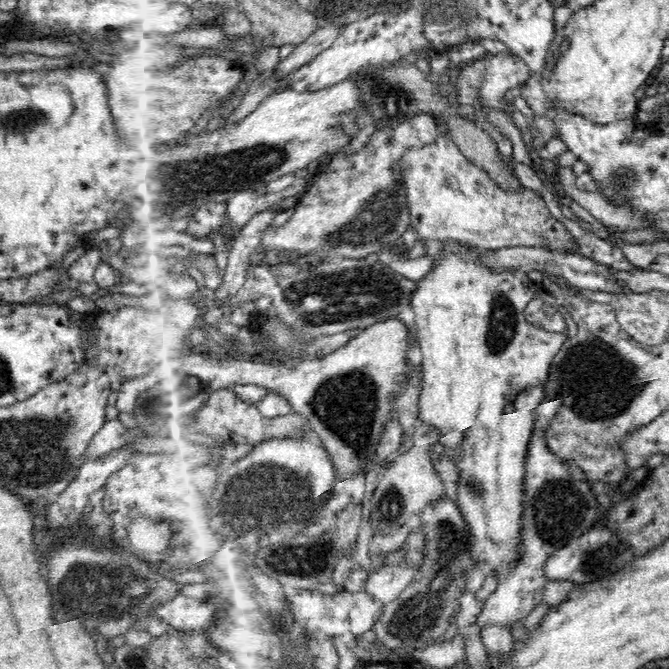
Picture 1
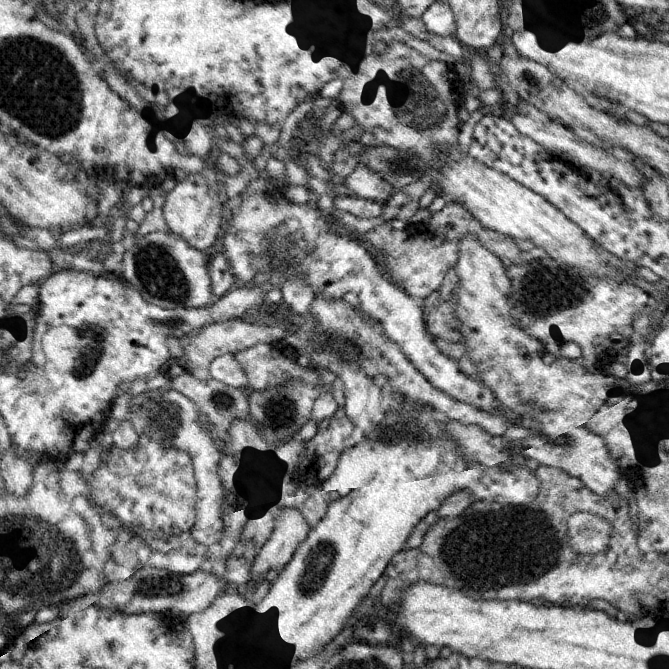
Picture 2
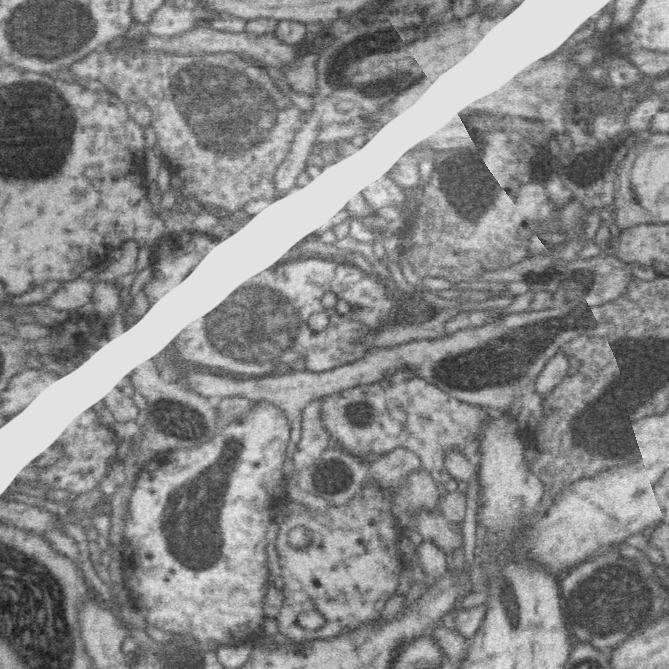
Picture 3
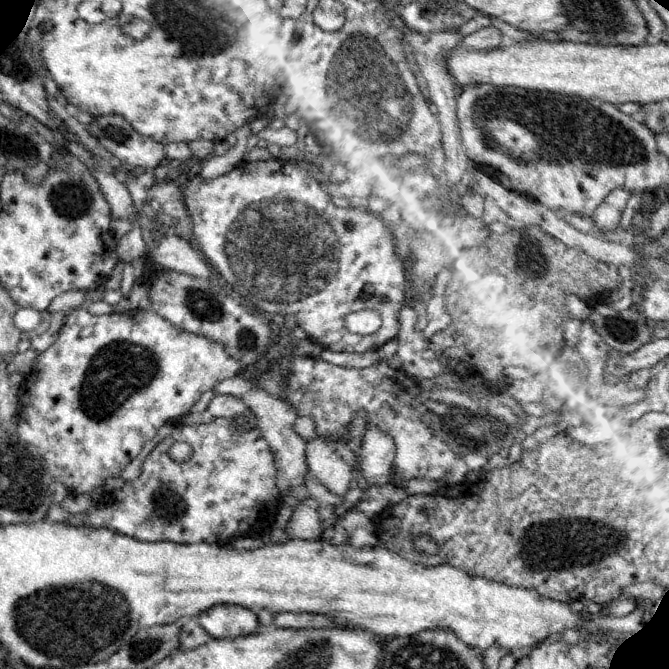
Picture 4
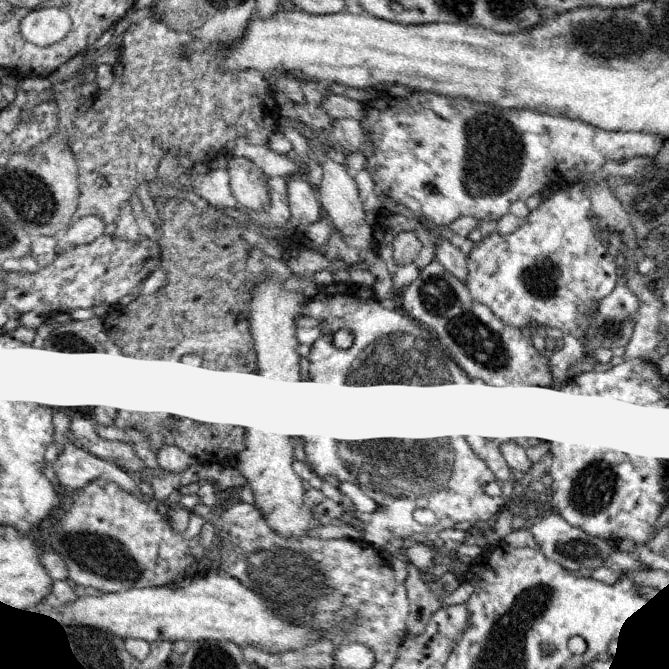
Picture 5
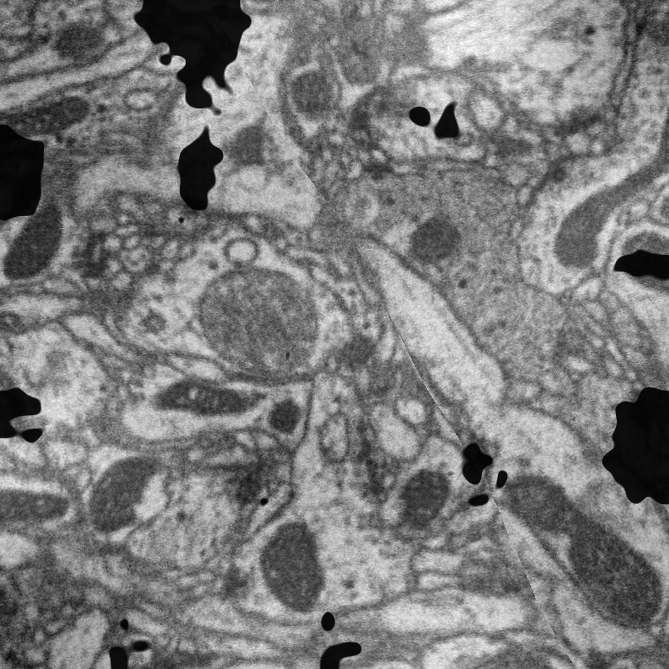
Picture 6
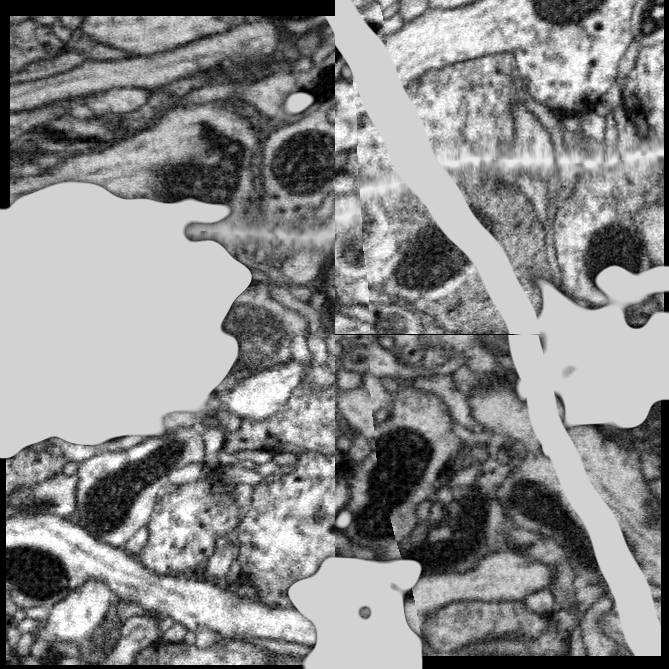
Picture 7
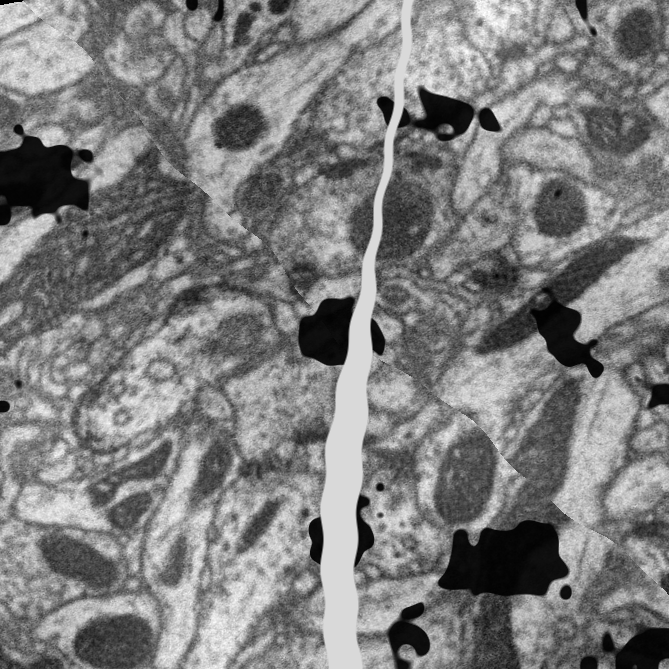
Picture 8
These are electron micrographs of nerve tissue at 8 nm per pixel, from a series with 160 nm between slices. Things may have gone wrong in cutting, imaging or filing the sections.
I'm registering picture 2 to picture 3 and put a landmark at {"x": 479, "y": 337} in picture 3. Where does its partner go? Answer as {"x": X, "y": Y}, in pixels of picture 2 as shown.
{"x": 423, "y": 413}

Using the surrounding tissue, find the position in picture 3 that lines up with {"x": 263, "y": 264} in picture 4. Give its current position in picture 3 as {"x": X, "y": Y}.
{"x": 250, "y": 347}

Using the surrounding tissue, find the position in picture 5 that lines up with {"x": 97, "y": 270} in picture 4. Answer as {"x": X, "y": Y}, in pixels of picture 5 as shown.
{"x": 576, "y": 381}

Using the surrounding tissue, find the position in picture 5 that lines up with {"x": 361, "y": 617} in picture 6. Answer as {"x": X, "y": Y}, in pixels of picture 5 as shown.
{"x": 449, "y": 73}

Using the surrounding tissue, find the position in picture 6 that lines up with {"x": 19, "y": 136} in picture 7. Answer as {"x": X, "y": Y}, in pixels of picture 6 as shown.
{"x": 43, "y": 106}

